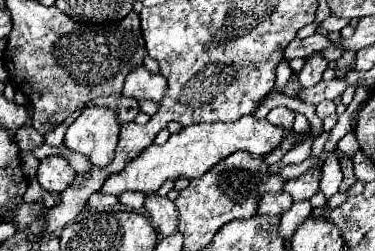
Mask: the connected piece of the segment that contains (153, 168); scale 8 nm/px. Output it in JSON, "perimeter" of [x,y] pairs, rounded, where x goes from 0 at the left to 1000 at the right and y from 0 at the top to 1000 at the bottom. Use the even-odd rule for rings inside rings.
{"perimeter":[[[648,462],[632,486],[563,486],[563,494],[509,494],[477,518],[472,534],[456,534],[451,558],[435,582],[403,574],[392,582],[371,622],[360,622],[339,661],[285,701],[285,717],[269,741],[269,773],[301,773],[317,781],[328,765],[371,757],[387,773],[419,765],[435,725],[477,717],[477,709],[531,709],[557,669],[568,669],[584,637],[605,629],[611,614],[632,598],[664,598],[680,629],[717,614],[728,590],[739,590],[755,566],[755,510],[717,494],[712,478],[680,478],[675,462]]]}

